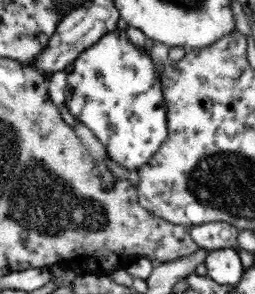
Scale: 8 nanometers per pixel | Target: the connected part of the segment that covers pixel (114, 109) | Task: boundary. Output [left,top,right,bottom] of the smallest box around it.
[65,29,168,172]

